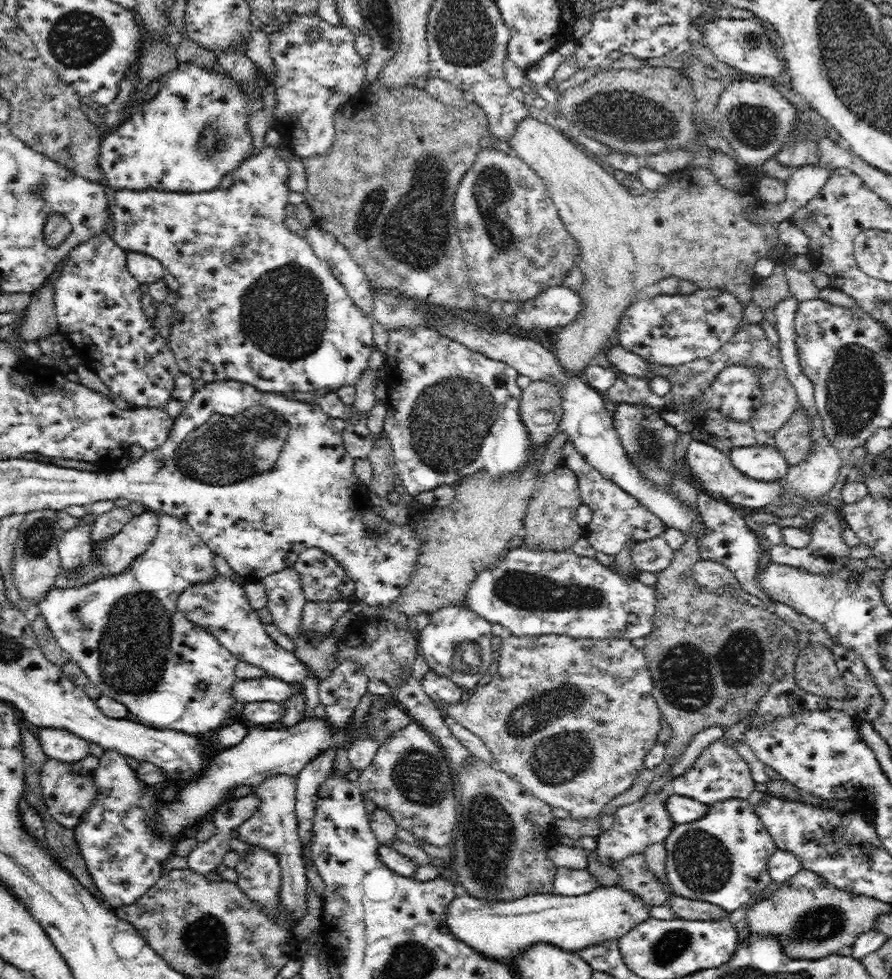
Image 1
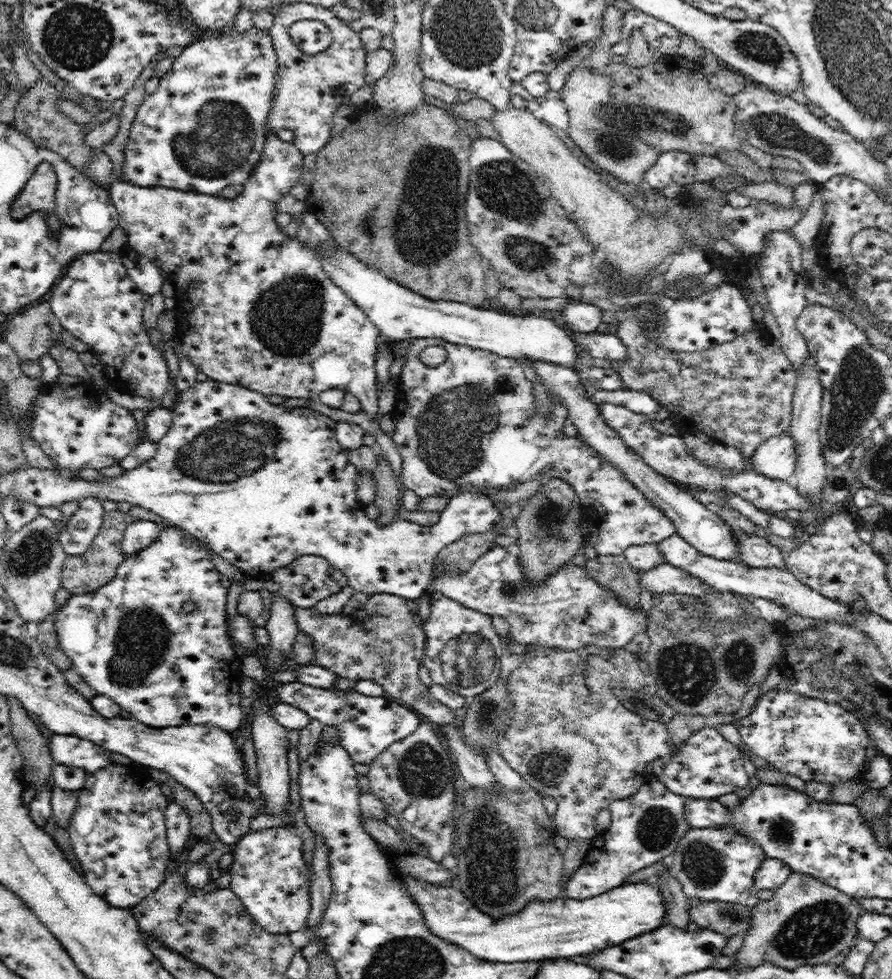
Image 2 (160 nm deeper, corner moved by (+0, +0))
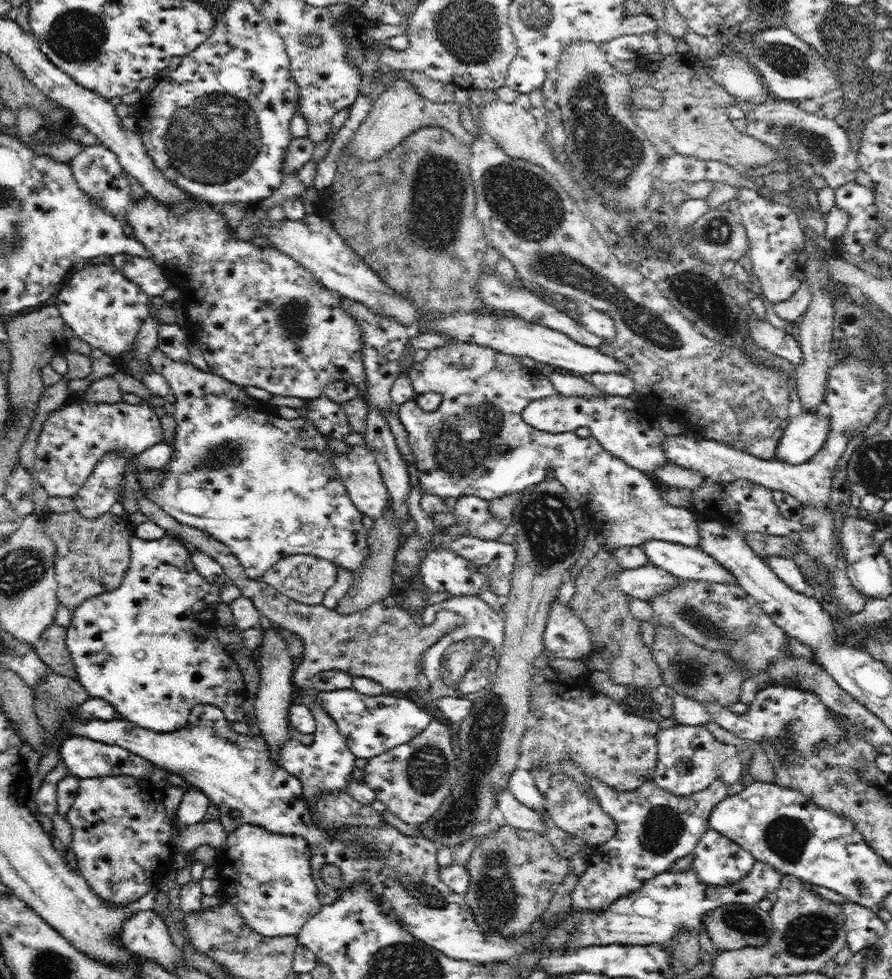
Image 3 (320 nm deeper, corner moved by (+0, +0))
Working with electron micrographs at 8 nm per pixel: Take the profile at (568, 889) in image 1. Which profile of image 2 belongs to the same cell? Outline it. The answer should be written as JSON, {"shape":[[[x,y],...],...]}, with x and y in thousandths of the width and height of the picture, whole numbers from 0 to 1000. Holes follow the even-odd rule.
{"shape":[[[729,796],[710,813],[686,819],[683,823],[686,842],[678,851],[663,858],[650,887],[635,899],[636,915],[647,919],[668,916],[704,902],[702,897],[711,891],[751,875],[761,858],[775,848],[768,834],[769,817],[749,808],[741,797]]]}

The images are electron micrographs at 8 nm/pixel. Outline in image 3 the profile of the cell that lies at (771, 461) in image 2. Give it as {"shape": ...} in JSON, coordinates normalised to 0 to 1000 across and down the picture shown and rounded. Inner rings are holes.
{"shape":[[[925,417],[887,427],[870,456],[870,469],[890,476],[906,472],[924,456],[930,439]]]}

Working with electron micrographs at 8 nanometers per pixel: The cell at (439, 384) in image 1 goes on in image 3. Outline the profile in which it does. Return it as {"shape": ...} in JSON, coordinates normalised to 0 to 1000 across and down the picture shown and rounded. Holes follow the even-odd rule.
{"shape":[[[511,349],[509,352],[499,352],[494,355],[489,355],[482,359],[480,364],[473,370],[465,370],[461,373],[456,383],[462,389],[462,395],[464,395],[464,407],[460,407],[457,411],[447,415],[448,430],[453,434],[455,441],[457,442],[457,449],[460,456],[463,458],[463,465],[466,470],[466,478],[470,482],[470,492],[472,494],[472,503],[478,501],[480,505],[489,505],[497,510],[507,507],[507,509],[515,510],[516,508],[531,506],[543,511],[554,511],[554,509],[570,510],[576,503],[585,503],[585,501],[594,499],[604,492],[612,491],[615,488],[621,488],[633,499],[637,501],[639,507],[642,507],[650,515],[652,515],[657,528],[660,533],[660,537],[669,547],[673,560],[680,564],[687,565],[688,562],[698,558],[720,558],[723,554],[734,553],[749,553],[767,556],[769,558],[785,559],[785,544],[783,544],[783,532],[780,527],[769,518],[758,518],[751,516],[744,510],[744,506],[741,504],[739,496],[734,494],[724,483],[706,476],[703,472],[700,472],[696,468],[688,466],[684,461],[677,460],[677,457],[666,447],[654,448],[650,447],[643,440],[629,441],[621,443],[618,441],[610,441],[609,439],[601,439],[601,436],[592,434],[585,428],[585,421],[590,415],[593,415],[599,410],[603,410],[609,407],[624,403],[626,400],[621,396],[619,389],[615,387],[614,379],[605,377],[592,377],[583,369],[583,365],[571,364],[570,362],[561,362],[552,355],[545,353],[536,353],[527,350]],[[479,400],[490,400],[496,404],[496,412],[487,421],[475,421],[466,410],[466,404],[471,402],[478,402]]]}

